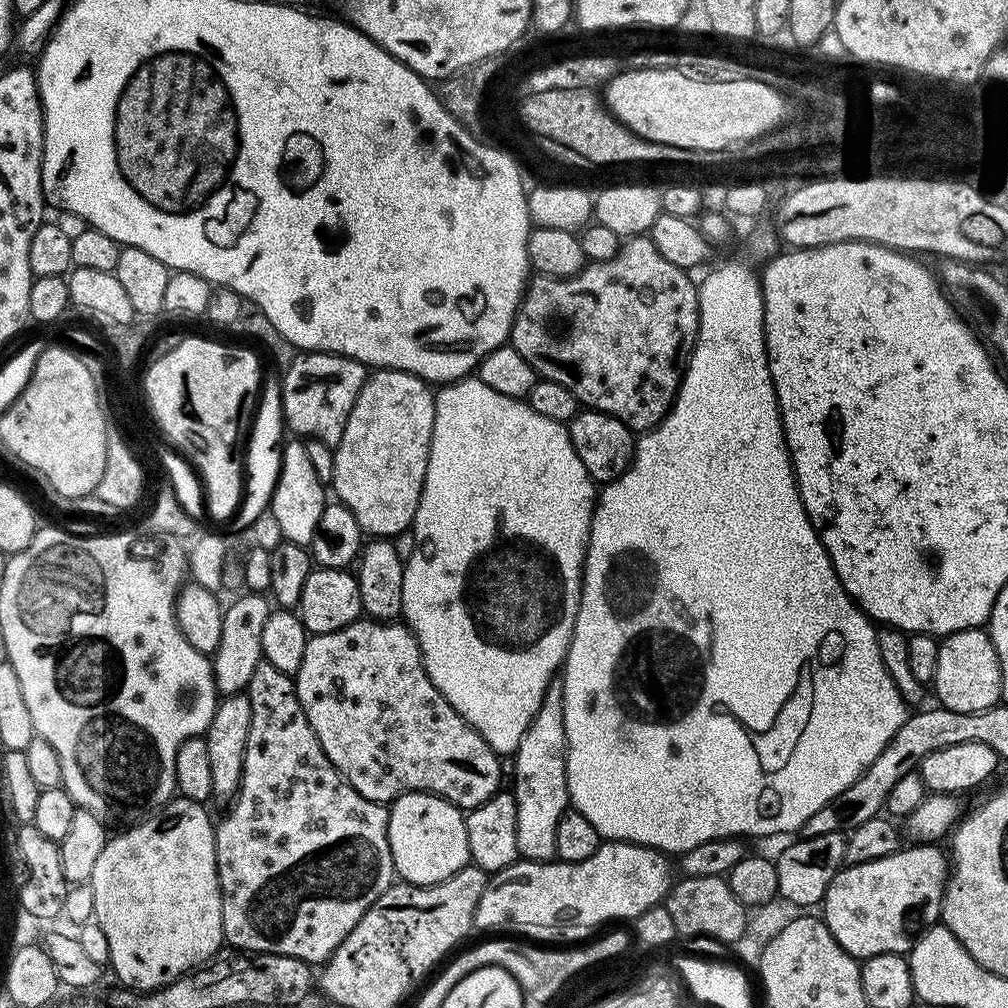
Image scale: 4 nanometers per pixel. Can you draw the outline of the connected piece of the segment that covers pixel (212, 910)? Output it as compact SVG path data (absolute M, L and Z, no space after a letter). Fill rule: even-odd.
M177 795L168 801L163 808L147 818L141 819L133 828L113 835L106 842L102 854L98 854L98 862L94 862L94 874L90 881L94 894L94 923L102 926L102 934L106 934L106 943L110 945L108 964L116 971L121 985L131 988L134 992L152 992L156 988L164 988L174 982L179 976L207 964L225 943L224 927L222 926L222 898L220 897L220 875L216 872L216 830L214 820L208 817L205 805L189 800L183 795Z

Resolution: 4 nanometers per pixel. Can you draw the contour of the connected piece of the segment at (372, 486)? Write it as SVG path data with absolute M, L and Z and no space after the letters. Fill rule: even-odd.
M385 368L373 371L365 379L350 410L346 430L334 445L334 478L330 485L331 491L336 491L335 499L358 518L361 533L372 538L396 538L399 532L413 527L432 449L436 401L433 389L409 372Z

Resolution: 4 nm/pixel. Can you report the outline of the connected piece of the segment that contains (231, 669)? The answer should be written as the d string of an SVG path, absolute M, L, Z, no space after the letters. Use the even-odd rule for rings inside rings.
M264 594L240 596L232 605L223 609L222 634L216 651L211 653L212 677L217 693L231 694L247 689L254 670L262 662L262 630L270 611L270 600ZM269 604L269 605L268 605Z

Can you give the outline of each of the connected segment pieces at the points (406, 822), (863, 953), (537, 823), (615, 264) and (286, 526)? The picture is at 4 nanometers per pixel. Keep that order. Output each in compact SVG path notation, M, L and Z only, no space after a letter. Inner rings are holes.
M403 792L388 808L388 841L395 875L405 884L437 884L470 860L465 813L433 792Z
M932 842L912 847L916 848L904 846L886 858L843 867L826 890L822 901L824 925L838 946L857 961L891 952L907 954L920 933L940 920L940 904L950 875L949 857Z
M549 683L538 714L530 722L520 744L515 745L516 788L518 806L518 850L525 860L548 862L556 855L554 834L558 818L570 807L566 782L566 730L564 729L564 686Z
M641 234L625 239L619 245L619 252L615 256L610 257L609 260L597 260L589 263L576 276L561 278L559 276L537 275L527 285L524 299L520 302L520 309L516 311L516 320L512 323L510 344L516 348L518 354L526 362L532 364L537 377L553 380L566 386L576 395L577 400L585 409L610 414L631 428L633 433L643 434L663 422L665 414L672 409L672 403L676 401L676 392L680 389L680 379L684 376L684 369L688 366L688 357L692 355L692 348L698 338L700 293L694 280L692 284L692 280L688 276L691 275L685 269L674 266L674 262L662 258L658 246L647 235Z
M292 438L289 444L285 443L280 458L280 476L276 479L276 488L272 491L270 501L270 516L276 519L280 527L280 536L295 544L311 545L318 518L322 518L322 510L326 503L326 486L314 474L314 465L310 463L303 443L299 439Z

